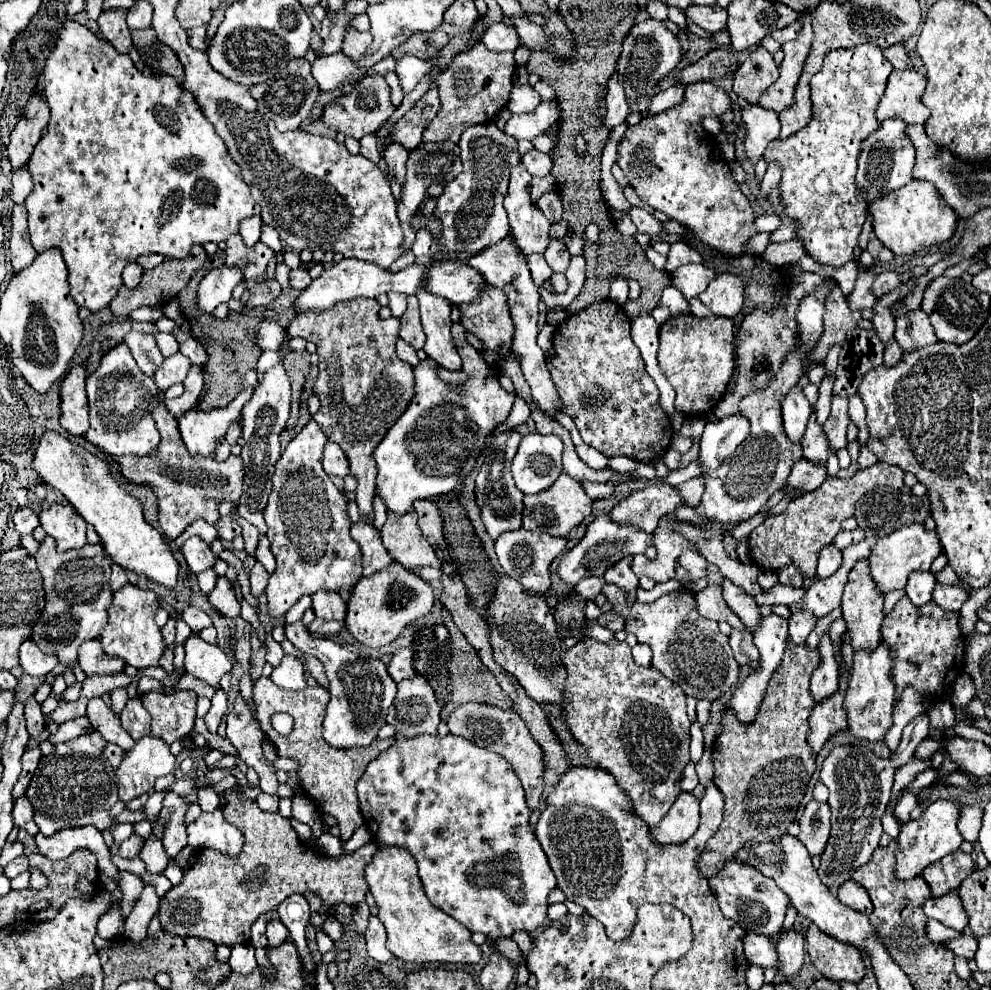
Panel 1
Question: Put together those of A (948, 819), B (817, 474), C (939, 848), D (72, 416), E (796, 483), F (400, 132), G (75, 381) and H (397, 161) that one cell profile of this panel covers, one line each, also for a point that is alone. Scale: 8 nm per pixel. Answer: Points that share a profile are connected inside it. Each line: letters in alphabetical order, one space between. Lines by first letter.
A C
B E
D G
F
H

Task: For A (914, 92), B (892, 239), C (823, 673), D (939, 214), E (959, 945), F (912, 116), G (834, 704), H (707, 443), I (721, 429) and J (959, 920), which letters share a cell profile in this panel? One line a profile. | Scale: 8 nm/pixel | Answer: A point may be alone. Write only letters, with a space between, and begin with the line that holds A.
A F
B D
C
E
G
H I
J

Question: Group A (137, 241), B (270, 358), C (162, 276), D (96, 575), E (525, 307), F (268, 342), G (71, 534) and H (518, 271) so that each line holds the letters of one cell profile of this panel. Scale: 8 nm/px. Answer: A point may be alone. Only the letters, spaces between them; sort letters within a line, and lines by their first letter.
A
B
C
D
E H
F
G

